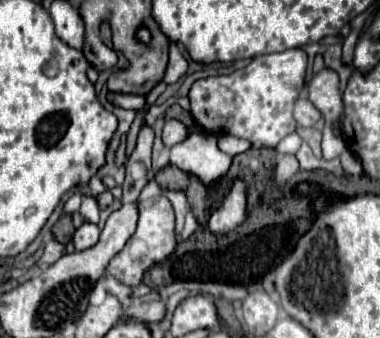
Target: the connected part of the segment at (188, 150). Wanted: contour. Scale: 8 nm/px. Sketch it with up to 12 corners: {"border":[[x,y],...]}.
{"border":[[192,129],[172,147],[170,163],[210,185],[232,157],[214,135]]}

